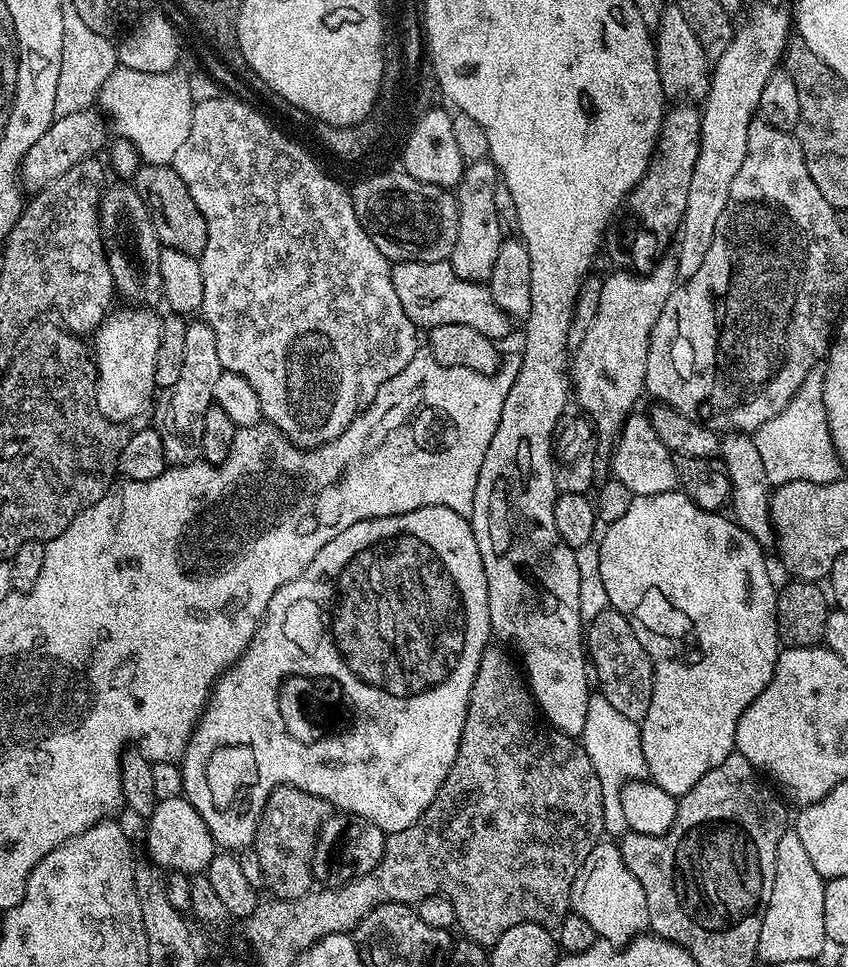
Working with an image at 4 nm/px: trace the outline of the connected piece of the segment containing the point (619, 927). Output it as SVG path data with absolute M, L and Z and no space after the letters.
M598 843L586 854L586 862L574 878L570 908L594 926L599 939L608 940L613 946L623 946L648 928L646 890L642 890L642 882L638 882L626 866L619 843L608 843L612 844Z

